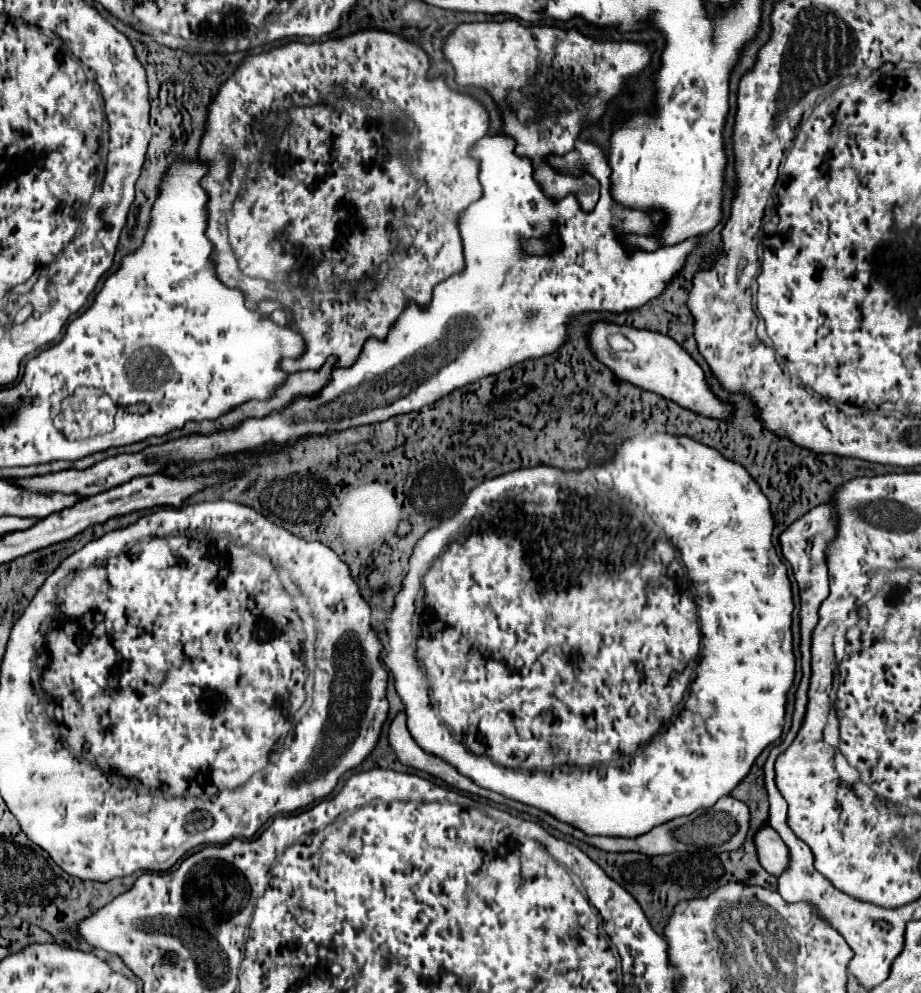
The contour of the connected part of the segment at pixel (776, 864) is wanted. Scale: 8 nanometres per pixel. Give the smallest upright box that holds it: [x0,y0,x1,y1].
[754,826,790,876]

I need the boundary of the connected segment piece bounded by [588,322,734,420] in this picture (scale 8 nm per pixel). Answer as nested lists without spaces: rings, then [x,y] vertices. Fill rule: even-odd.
[[[596,322],[590,328],[588,340],[590,340],[590,348],[592,348],[594,356],[604,366],[614,370],[614,374],[618,378],[632,382],[638,388],[644,388],[648,392],[660,394],[666,400],[682,404],[684,408],[690,408],[692,412],[698,412],[700,416],[714,418],[714,420],[728,420],[732,416],[732,412],[734,412],[732,404],[714,396],[714,392],[710,390],[710,384],[706,382],[706,376],[704,376],[704,370],[700,368],[700,364],[678,342],[670,340],[670,336],[662,336],[662,334],[650,332],[650,330],[636,330],[630,326]],[[612,334],[622,334],[626,340],[630,340],[634,344],[634,350],[632,352],[612,350],[610,342],[608,342],[608,336],[612,336]]]

